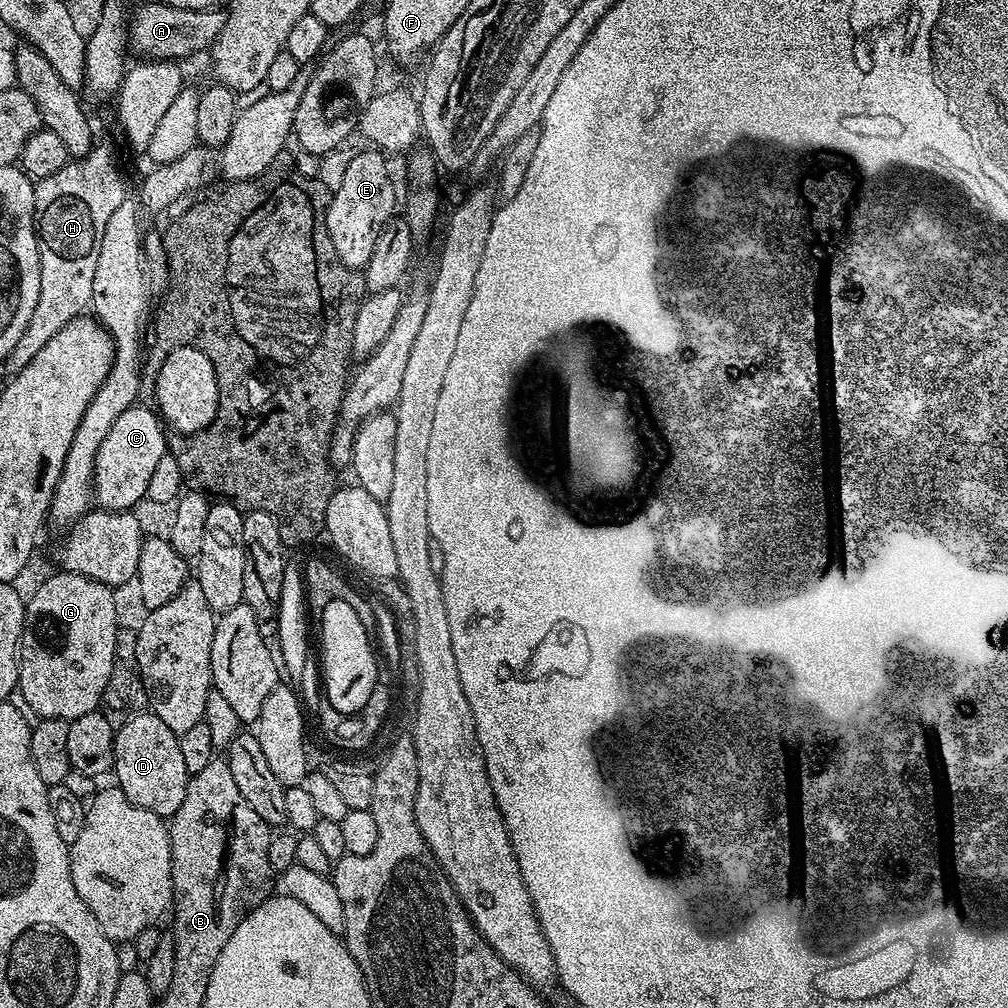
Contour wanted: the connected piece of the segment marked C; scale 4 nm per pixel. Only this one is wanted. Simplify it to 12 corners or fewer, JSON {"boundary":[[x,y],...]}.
{"boundary":[[151,407],[118,414],[98,446],[92,490],[110,512],[147,497],[166,455]]}

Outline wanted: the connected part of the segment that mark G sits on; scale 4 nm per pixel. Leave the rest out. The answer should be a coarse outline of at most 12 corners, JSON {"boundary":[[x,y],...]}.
{"boundary":[[42,581],[24,605],[18,696],[71,722],[116,661],[108,585]]}

